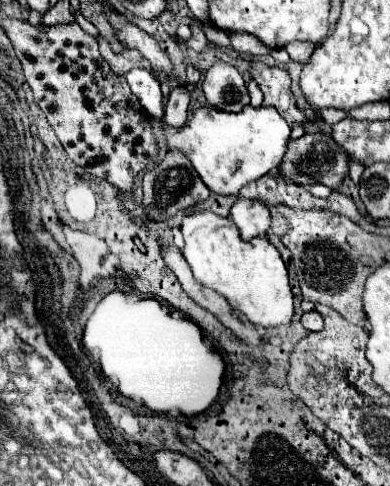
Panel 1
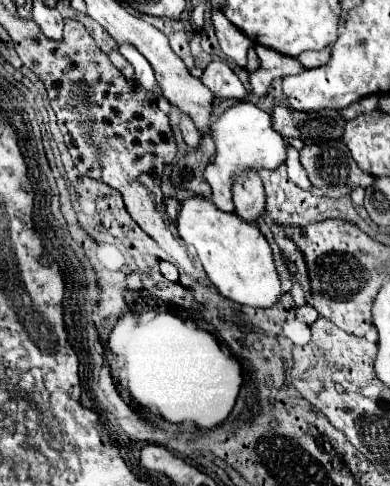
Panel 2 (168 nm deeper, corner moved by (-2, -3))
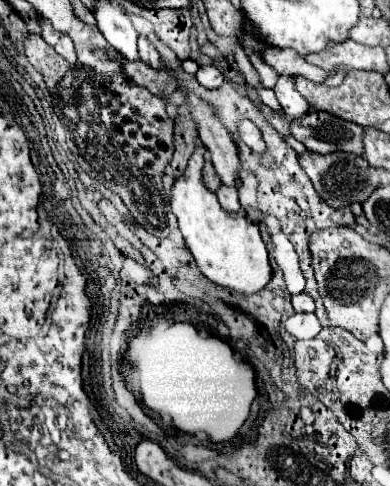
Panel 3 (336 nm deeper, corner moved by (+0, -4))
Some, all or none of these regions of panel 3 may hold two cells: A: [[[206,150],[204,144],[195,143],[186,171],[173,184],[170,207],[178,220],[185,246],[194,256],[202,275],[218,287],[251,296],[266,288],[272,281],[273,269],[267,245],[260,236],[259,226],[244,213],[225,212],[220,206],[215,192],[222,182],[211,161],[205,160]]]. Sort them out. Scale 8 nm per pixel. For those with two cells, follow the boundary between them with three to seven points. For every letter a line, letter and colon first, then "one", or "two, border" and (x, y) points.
A: two, border (205, 160), (200, 171), (201, 181), (214, 193)

